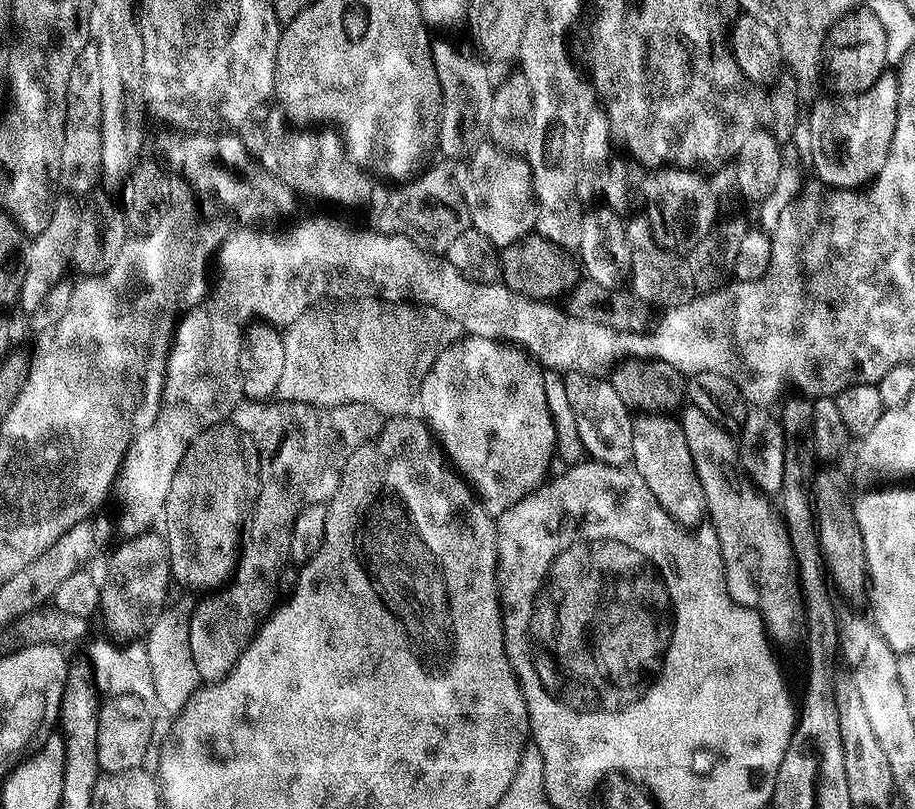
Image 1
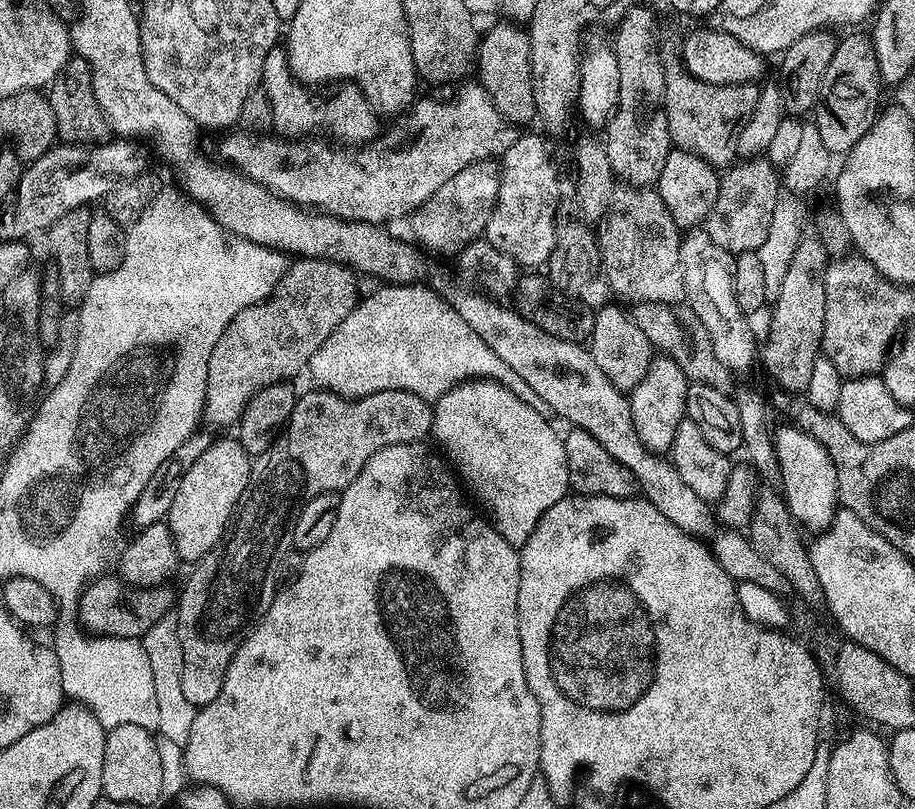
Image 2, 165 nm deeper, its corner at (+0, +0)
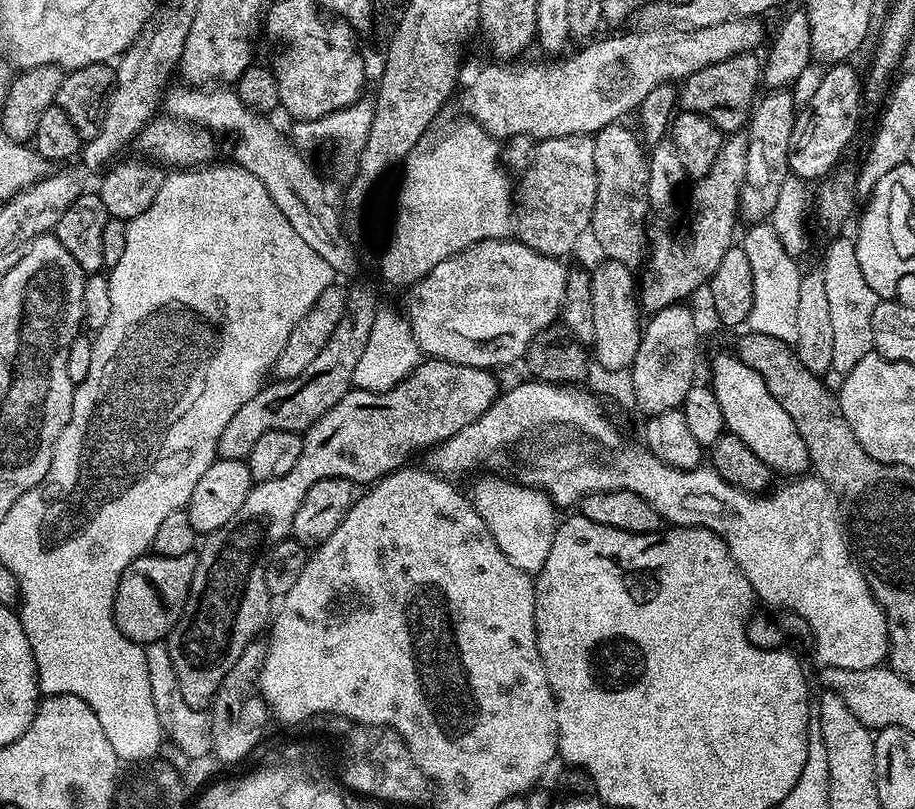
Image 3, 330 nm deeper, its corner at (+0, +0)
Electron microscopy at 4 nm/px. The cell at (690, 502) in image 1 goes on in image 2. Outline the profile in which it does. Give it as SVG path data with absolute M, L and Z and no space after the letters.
M657 355L653 359L646 378L630 393L630 413L633 415L634 427L642 444L649 451L659 454L671 453L674 434L686 416L686 394L690 376L687 371L669 356Z

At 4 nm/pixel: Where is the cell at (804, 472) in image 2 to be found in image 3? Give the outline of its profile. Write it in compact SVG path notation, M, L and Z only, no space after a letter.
M720 352L712 360L710 387L718 398L718 406L722 406L725 429L742 438L742 442L746 442L746 446L750 446L750 450L754 450L754 454L758 454L773 473L780 475L781 472L784 478L796 478L809 471L806 442L802 442L802 434L798 434L794 418L790 418L790 414L782 410L778 398L770 394L758 370L740 359L739 355Z

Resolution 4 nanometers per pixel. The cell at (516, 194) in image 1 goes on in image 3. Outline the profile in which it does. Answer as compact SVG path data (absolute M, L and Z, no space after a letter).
M591 135L551 136L537 143L536 154L518 184L518 207L514 232L521 244L538 254L557 258L564 255L592 227L598 198L598 174L594 162L595 139Z

